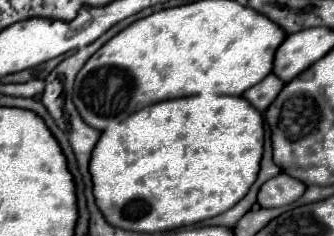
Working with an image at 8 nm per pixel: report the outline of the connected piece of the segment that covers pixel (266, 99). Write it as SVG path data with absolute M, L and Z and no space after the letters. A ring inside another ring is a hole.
M269 74L265 80L261 80L261 84L255 84L253 88L249 88L249 92L245 92L243 96L261 112L277 98L277 92L281 92L281 88L285 86L283 80L279 80L275 74Z

